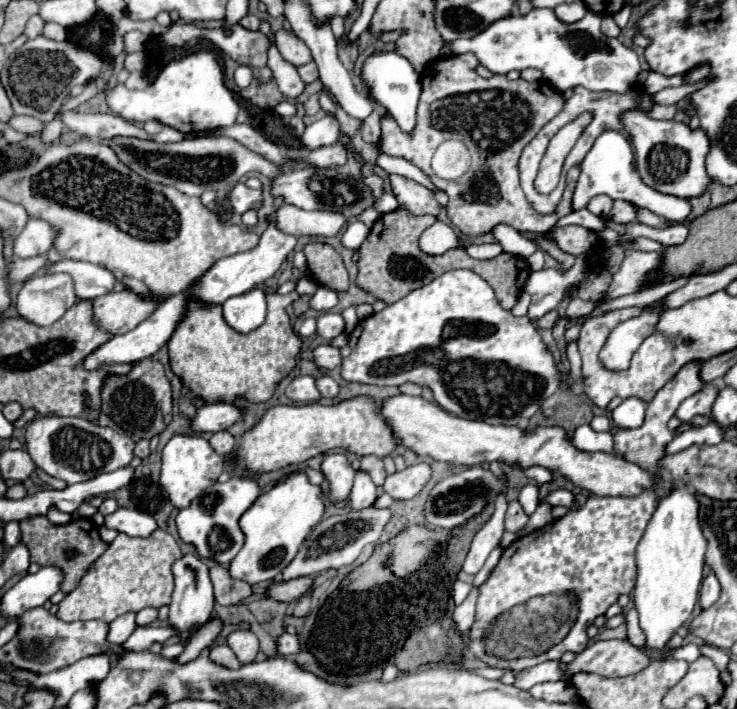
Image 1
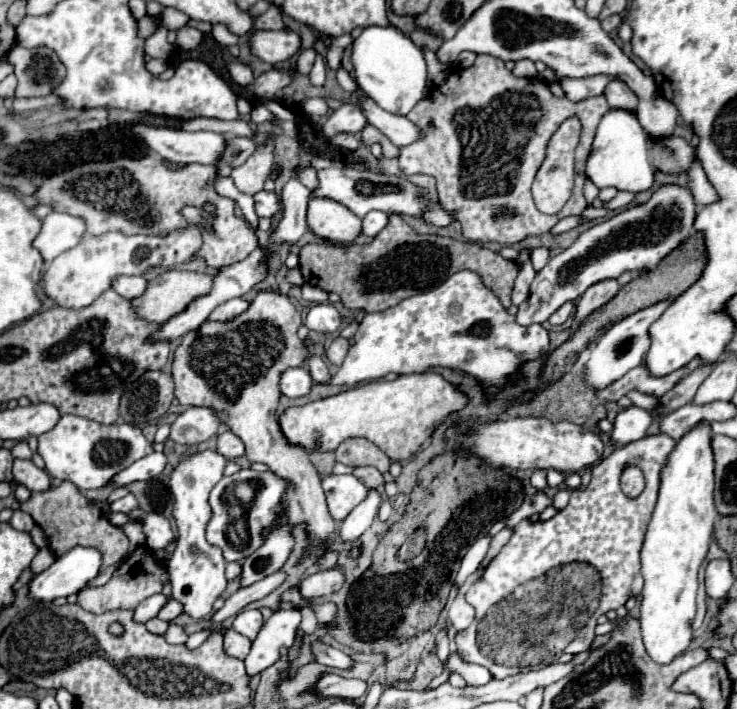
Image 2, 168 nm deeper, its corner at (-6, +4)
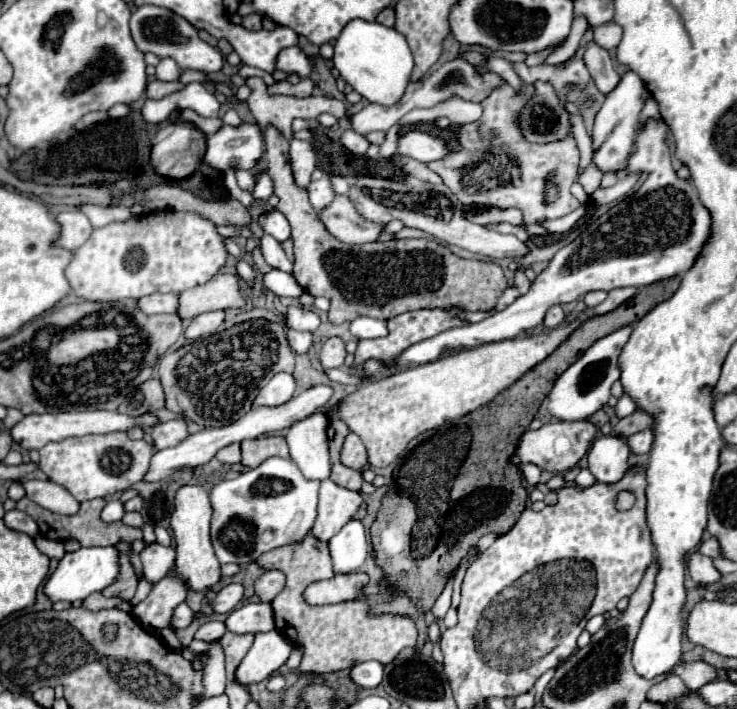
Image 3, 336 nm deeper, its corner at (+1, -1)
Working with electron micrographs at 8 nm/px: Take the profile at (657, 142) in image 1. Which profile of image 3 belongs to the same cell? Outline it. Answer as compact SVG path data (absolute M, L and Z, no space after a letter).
M589 41L589 43L585 45L583 61L585 61L585 65L587 65L593 81L597 83L597 87L599 87L603 93L609 93L609 91L619 83L621 77L615 73L609 53L607 53L603 47L595 45L595 41Z

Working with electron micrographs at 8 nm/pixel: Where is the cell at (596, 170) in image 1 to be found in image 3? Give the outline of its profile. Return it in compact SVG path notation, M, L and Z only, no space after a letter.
M627 71L619 85L607 93L603 107L599 109L595 117L595 127L593 127L593 163L601 171L625 171L627 159L631 153L631 147L635 143L635 133L637 133L637 121L639 113L643 109L643 91L645 85L641 77L635 71Z

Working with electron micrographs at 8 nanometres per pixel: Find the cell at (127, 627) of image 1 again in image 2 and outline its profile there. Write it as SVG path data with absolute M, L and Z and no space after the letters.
M154 594L150 598L146 598L136 610L134 610L134 620L138 622L148 622L150 618L154 618L158 614L158 610L166 604L166 596L164 594Z

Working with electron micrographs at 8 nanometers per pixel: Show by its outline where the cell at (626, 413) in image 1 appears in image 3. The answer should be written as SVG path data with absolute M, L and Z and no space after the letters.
M599 437L587 453L589 471L593 473L597 483L615 483L627 473L629 455L631 451L625 437Z

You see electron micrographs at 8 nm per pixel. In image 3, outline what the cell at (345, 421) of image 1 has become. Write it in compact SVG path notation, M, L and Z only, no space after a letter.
M637 287L613 289L609 291L609 297L603 303L595 305L593 309L581 311L571 323L559 325L559 329L547 329L539 335L487 343L475 349L461 351L457 355L447 355L433 363L399 371L375 383L367 383L359 387L355 393L351 393L347 399L343 399L337 407L329 409L329 423L347 423L347 427L365 443L373 467L387 467L389 463L401 457L401 453L413 437L429 429L437 429L443 423L459 419L475 411L477 407L489 403L495 395L499 395L503 389L515 383L523 373L527 373L531 367L549 357L579 325L583 325L583 321L617 309L619 305L635 297L637 291Z

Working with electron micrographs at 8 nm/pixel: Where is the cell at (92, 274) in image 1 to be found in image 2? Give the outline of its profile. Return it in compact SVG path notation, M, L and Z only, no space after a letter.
M118 276L118 280L114 280L112 288L126 300L132 300L136 296L142 296L142 292L146 290L146 280L142 276Z

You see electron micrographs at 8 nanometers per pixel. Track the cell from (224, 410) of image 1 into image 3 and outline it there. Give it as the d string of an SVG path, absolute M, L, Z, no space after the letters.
M173 419L173 421L165 421L165 423L155 425L151 435L153 435L155 449L167 449L167 447L175 447L189 433L187 433L187 425L183 419Z

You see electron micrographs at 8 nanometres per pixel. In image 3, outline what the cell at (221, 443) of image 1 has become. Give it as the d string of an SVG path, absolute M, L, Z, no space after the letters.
M233 443L233 445L227 445L223 447L219 453L217 453L217 459L225 465L235 465L241 461L241 447L239 443Z

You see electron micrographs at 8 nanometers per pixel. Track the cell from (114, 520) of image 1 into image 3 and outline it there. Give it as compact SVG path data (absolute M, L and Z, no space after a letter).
M151 543L141 551L141 563L145 579L155 585L175 569L175 549Z

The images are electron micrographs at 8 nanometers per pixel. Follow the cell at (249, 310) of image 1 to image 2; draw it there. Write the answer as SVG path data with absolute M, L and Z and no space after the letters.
M232 298L224 304L220 304L212 314L210 314L210 320L220 320L220 322L226 322L226 320L232 320L236 316L240 316L242 312L246 312L246 308L250 308L250 302L246 302L244 298Z

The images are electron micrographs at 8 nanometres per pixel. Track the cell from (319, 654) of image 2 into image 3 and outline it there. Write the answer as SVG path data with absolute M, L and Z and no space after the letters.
M365 661L351 669L351 677L357 685L375 689L383 679L383 665L379 661Z

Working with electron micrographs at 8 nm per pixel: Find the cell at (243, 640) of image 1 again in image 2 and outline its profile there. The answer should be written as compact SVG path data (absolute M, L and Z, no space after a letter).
M242 610L236 618L234 618L234 624L232 628L246 636L248 640L254 640L254 636L258 636L258 628L262 628L262 614L260 610Z

